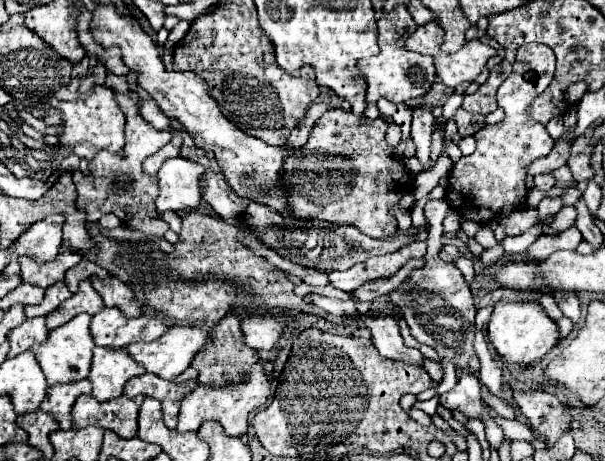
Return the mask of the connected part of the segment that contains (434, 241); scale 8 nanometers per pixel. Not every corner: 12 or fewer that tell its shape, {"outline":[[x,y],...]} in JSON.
{"outline":[[428,200],[424,214],[430,224],[426,256],[438,256],[446,200]]}

